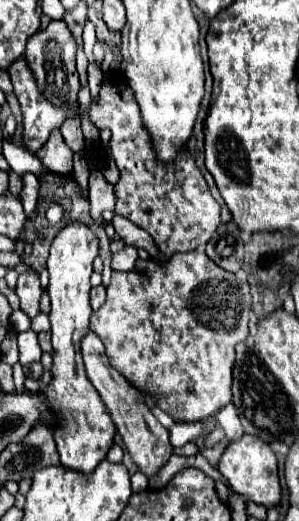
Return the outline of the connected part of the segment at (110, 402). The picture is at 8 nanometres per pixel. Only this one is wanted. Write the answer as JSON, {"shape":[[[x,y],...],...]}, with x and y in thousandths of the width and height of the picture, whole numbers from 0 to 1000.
{"shape":[[[294,637],[294,645],[281,645],[274,679],[281,679],[281,699],[288,699],[288,718],[308,733],[308,741],[328,749],[341,772],[355,775],[355,783],[381,806],[381,818],[388,818],[395,833],[408,837],[441,883],[455,887],[468,906],[482,906],[488,914],[515,914],[555,891],[555,883],[575,875],[562,825],[515,802],[508,787],[468,760],[468,752],[395,710],[381,710],[368,702],[355,676],[348,676],[348,660],[334,656],[334,649],[314,637]]]}

